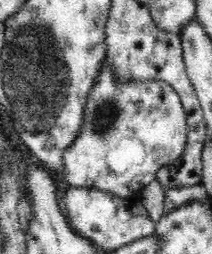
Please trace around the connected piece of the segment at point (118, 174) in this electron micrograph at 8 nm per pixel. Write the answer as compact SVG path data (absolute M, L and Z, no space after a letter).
M105 59L90 87L78 136L62 153L64 180L70 187L95 187L118 197L137 198L145 186L157 179L160 169L180 158L188 131L186 111L174 88L160 80L120 81Z

